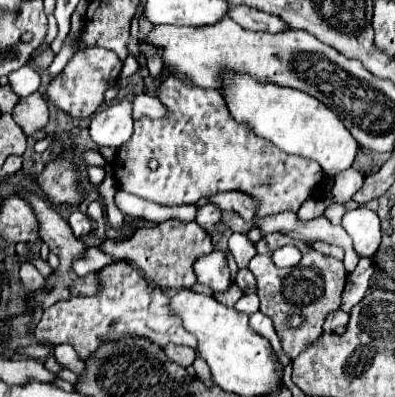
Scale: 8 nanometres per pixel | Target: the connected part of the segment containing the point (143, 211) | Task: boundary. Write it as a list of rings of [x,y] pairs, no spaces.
[[[117,190],[115,194],[115,202],[119,206],[119,210],[131,218],[141,218],[141,220],[149,220],[155,224],[167,222],[167,220],[179,220],[179,222],[191,222],[195,220],[197,214],[197,206],[195,204],[185,204],[185,206],[161,206],[143,198],[137,198],[129,192]]]

